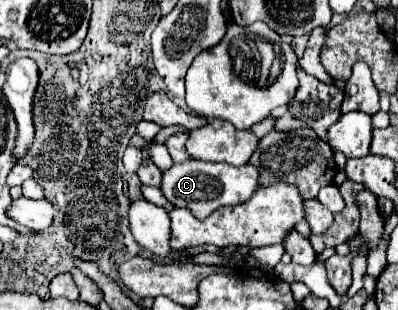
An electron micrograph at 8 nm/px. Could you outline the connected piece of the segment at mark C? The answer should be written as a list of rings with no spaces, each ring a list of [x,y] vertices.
[[[192,160],[184,164],[174,164],[170,170],[166,170],[162,178],[162,190],[174,206],[190,208],[194,216],[206,218],[220,206],[236,206],[236,204],[248,202],[254,190],[258,190],[260,186],[258,178],[260,178],[258,168],[252,164],[236,168],[230,164],[212,164],[212,162]]]

